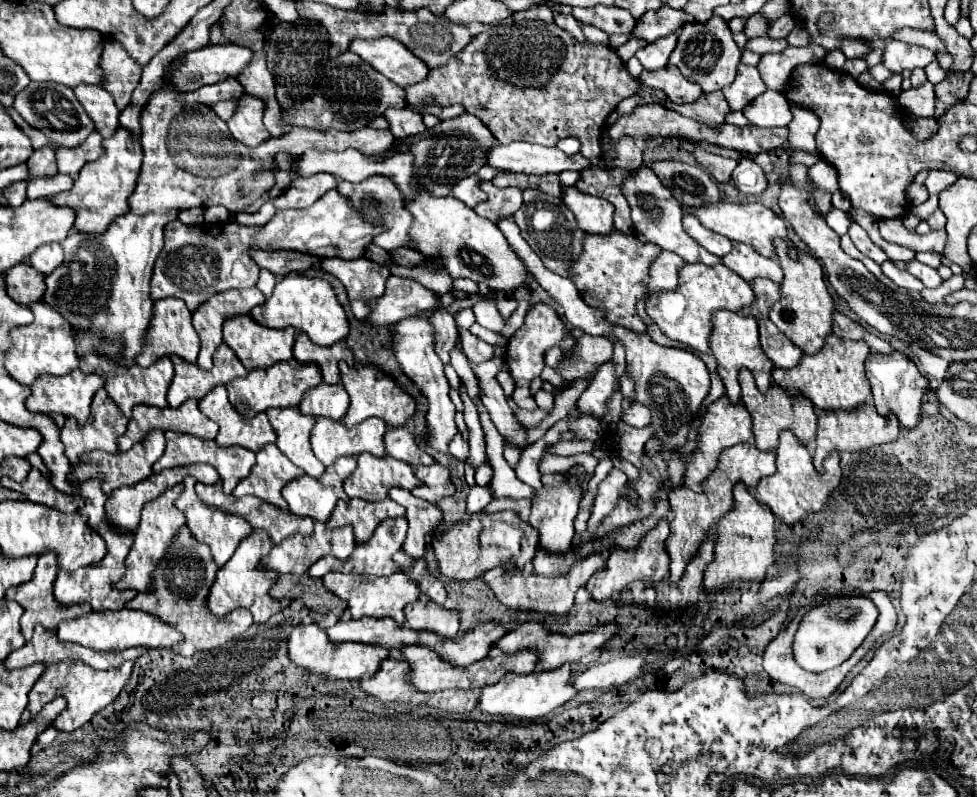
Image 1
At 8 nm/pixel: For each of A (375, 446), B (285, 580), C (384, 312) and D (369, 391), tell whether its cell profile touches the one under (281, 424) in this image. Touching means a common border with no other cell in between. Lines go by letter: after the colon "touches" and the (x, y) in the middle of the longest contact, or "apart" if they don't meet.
A: touches (312, 447)
B: apart
C: apart
D: apart

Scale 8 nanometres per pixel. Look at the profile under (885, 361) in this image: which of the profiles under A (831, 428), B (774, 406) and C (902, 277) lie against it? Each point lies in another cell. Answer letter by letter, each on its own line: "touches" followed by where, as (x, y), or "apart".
A: touches (886, 415)
B: apart
C: apart

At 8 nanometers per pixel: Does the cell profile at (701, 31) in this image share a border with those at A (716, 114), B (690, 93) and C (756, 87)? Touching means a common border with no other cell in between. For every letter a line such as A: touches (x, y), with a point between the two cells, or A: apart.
A: touches (712, 91)
B: touches (686, 77)
C: touches (734, 78)

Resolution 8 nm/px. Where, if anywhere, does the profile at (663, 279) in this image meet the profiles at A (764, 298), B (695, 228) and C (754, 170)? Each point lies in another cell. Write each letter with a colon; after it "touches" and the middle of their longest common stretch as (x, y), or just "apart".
A: apart
B: apart
C: apart

